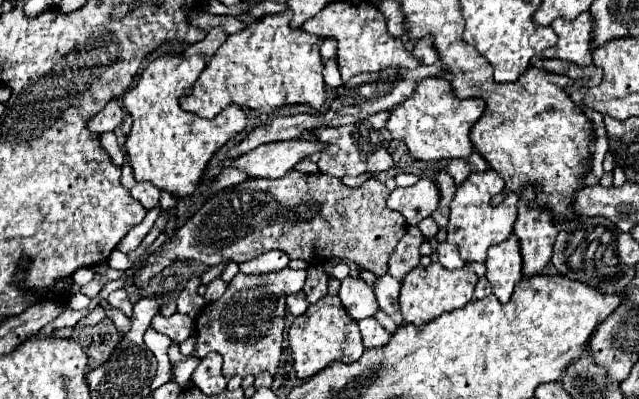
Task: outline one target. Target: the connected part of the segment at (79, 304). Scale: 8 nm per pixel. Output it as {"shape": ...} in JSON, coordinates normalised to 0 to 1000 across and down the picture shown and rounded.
{"shape":[[[127,732],[114,737],[106,754],[106,769],[114,777],[128,777],[138,772],[142,752]]]}

